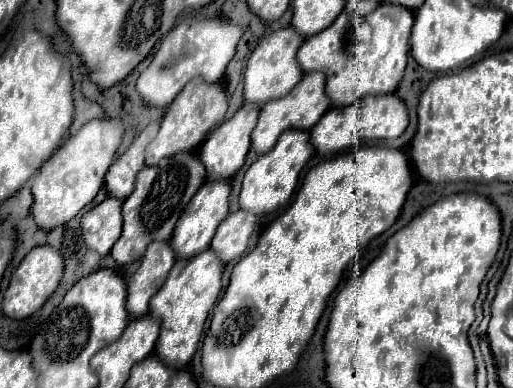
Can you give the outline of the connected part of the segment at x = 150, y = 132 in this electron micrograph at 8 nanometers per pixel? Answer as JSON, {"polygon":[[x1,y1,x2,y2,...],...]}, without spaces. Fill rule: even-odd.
{"polygon":[[157,122,149,124,125,150,125,154,121,154,115,160,115,164,109,168,105,176,105,186,109,196,117,200,125,200,133,192,135,176,145,166,145,148,157,136,157,130,159,130]]}

